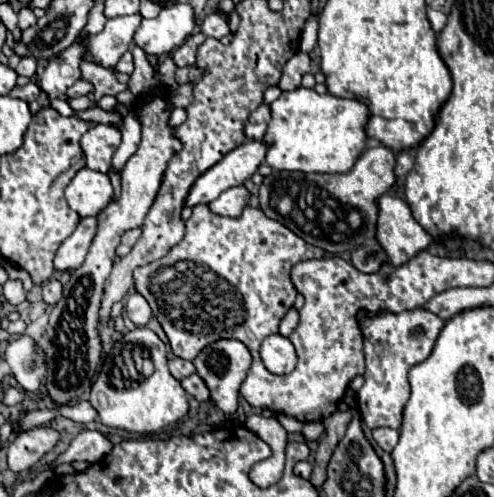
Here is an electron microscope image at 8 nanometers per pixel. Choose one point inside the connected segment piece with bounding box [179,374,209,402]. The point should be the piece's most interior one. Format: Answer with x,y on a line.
192,384

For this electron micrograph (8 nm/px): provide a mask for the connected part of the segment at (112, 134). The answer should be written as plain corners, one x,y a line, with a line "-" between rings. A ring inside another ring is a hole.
95,124
81,136
81,150
87,160
87,168
97,172
107,172
111,166
111,156
121,142
117,128
107,124

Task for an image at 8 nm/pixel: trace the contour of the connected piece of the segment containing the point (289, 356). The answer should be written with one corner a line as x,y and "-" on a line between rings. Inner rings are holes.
281,334
267,336
261,344
261,360
273,374
289,374
295,370
297,354
289,338

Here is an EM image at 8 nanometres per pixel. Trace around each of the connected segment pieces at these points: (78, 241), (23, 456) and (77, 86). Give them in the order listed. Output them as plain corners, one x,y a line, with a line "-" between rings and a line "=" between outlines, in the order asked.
95,216
81,218
75,232
67,240
63,240
63,244
59,246
55,260
53,260
55,270
59,270
59,272
77,270
89,252
95,232
97,232
97,218
=
35,428
31,432
21,432
7,448
9,468
13,472
25,472
39,462
43,454
47,454
59,442
59,432
53,428
=
77,80
71,88
67,88
67,98
75,98
75,96
83,96
83,94
89,94
93,90
93,86
85,80

